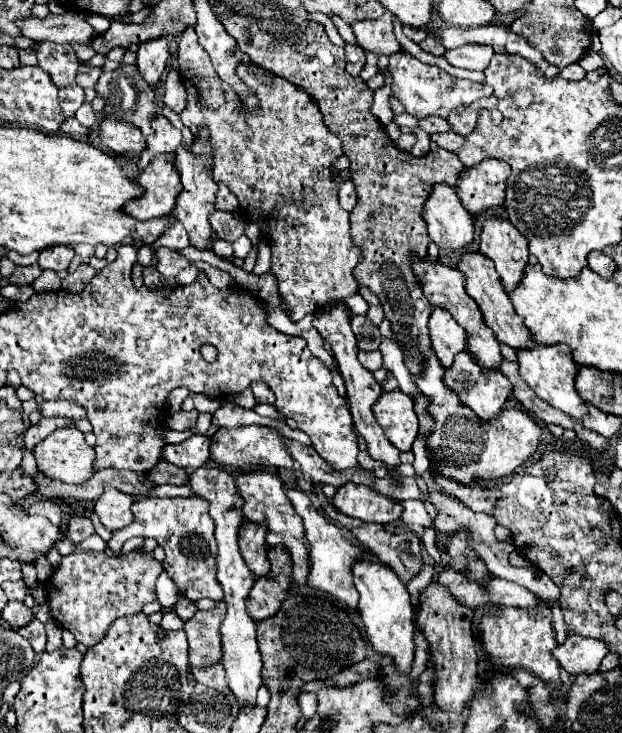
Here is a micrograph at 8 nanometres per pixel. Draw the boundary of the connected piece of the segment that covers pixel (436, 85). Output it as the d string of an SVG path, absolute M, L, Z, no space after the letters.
M404 50L389 57L388 68L394 78L394 88L392 88L394 96L400 98L402 106L406 108L406 114L410 114L414 118L426 118L426 116L448 118L448 112L452 112L452 108L468 106L480 98L492 96L492 86L488 86L486 82L478 84L478 82L454 78L454 76L446 74L444 70L440 70L438 66L430 66L430 64L416 60L412 54L408 54Z

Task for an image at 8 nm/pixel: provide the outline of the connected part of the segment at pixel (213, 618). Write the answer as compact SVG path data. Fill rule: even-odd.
M224 600L212 610L198 610L190 620L184 622L184 632L190 644L190 664L194 668L208 668L220 662L220 620L224 620Z

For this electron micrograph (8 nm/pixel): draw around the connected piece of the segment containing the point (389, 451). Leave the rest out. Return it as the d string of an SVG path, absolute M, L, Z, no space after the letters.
M328 304L328 308L322 308L320 312L316 312L316 318L314 318L314 328L322 334L322 338L330 344L332 352L334 352L334 358L338 362L338 370L340 370L340 376L344 378L344 384L346 384L346 396L348 396L348 406L350 406L350 414L354 418L354 426L356 426L356 432L366 440L368 444L368 454L374 458L374 460L382 460L386 462L386 468L388 468L388 476L400 476L396 472L396 466L400 464L400 450L392 448L390 440L384 436L380 424L376 422L374 414L372 414L372 406L374 402L378 400L378 396L382 394L382 388L380 384L376 382L374 374L370 370L366 370L360 360L358 360L358 346L356 346L356 336L350 328L350 312L344 304Z

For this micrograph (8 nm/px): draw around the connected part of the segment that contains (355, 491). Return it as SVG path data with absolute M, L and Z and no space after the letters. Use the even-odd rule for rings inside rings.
M344 484L336 490L332 504L338 512L358 518L362 522L388 524L400 518L402 506L384 496L378 496L372 488L360 484Z

